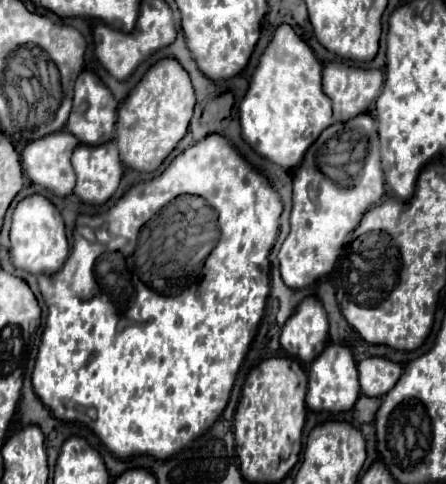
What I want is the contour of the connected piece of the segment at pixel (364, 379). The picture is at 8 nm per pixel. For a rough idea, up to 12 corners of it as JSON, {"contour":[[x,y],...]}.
{"contour":[[365,358],[357,370],[361,392],[385,396],[401,366],[385,358]]}

